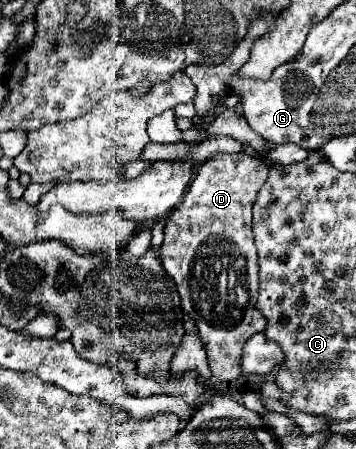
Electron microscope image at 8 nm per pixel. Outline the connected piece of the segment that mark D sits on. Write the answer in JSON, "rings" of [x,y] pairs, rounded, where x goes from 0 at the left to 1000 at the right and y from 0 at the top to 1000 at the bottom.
{"rings":[[[607,345],[556,372],[551,399],[539,403],[517,448],[472,483],[461,510],[461,541],[449,550],[449,581],[466,608],[489,621],[506,653],[511,688],[545,710],[556,742],[584,786],[584,813],[607,849],[663,849],[674,826],[674,791],[685,764],[742,737],[747,710],[719,688],[725,657],[725,586],[719,546],[708,523],[708,457],[719,452],[730,412],[753,394],[753,367],[708,345]]]}

